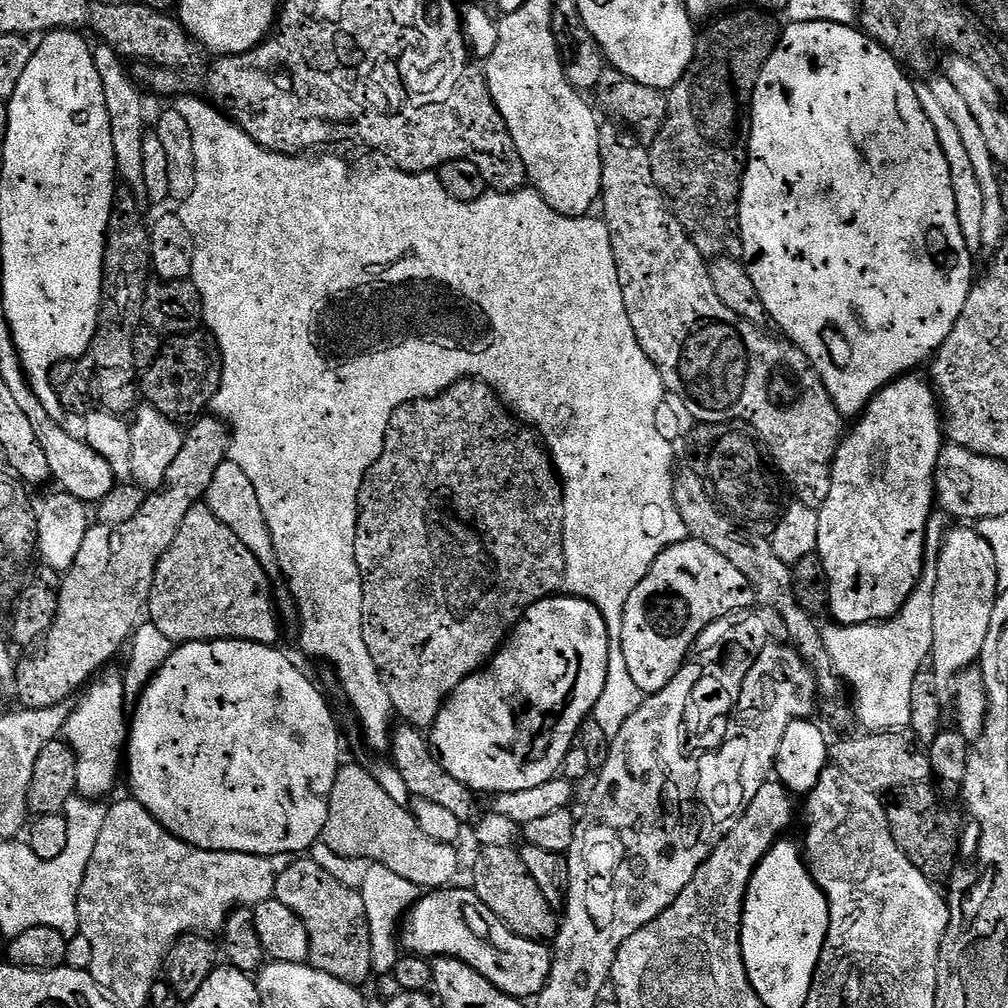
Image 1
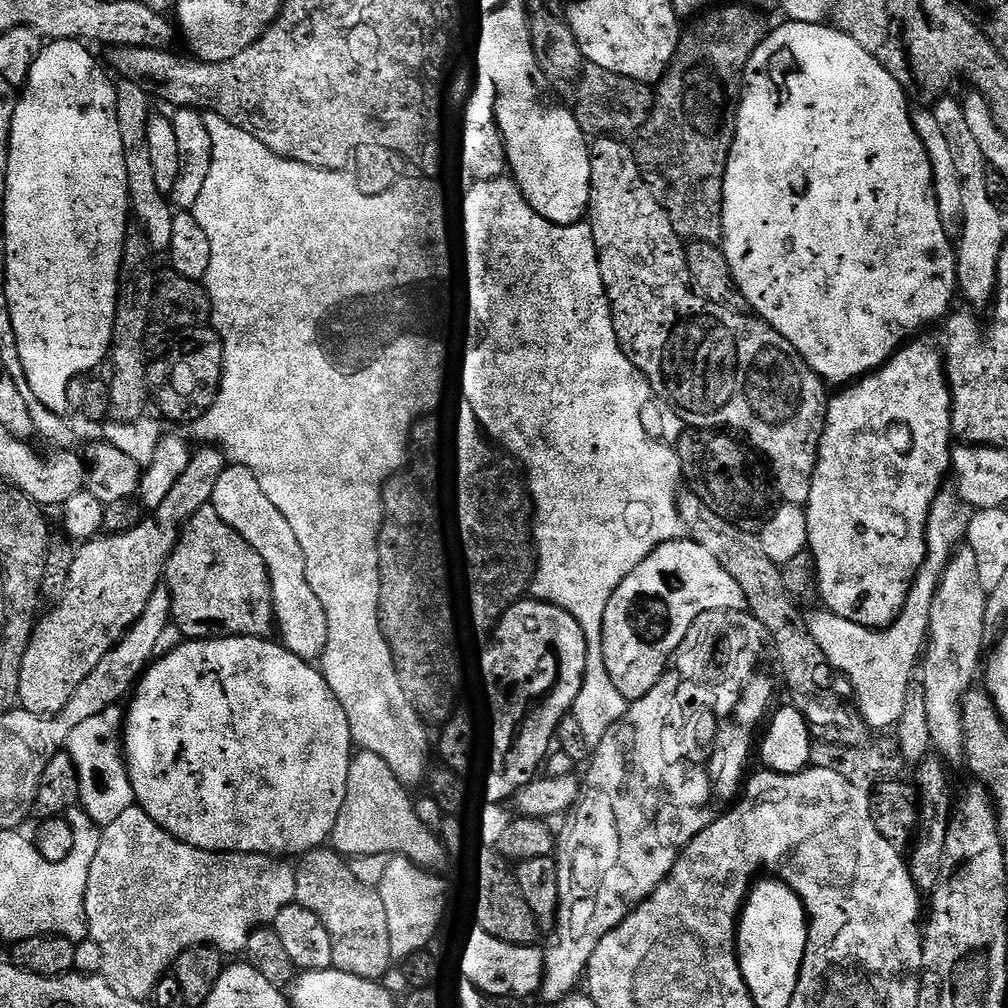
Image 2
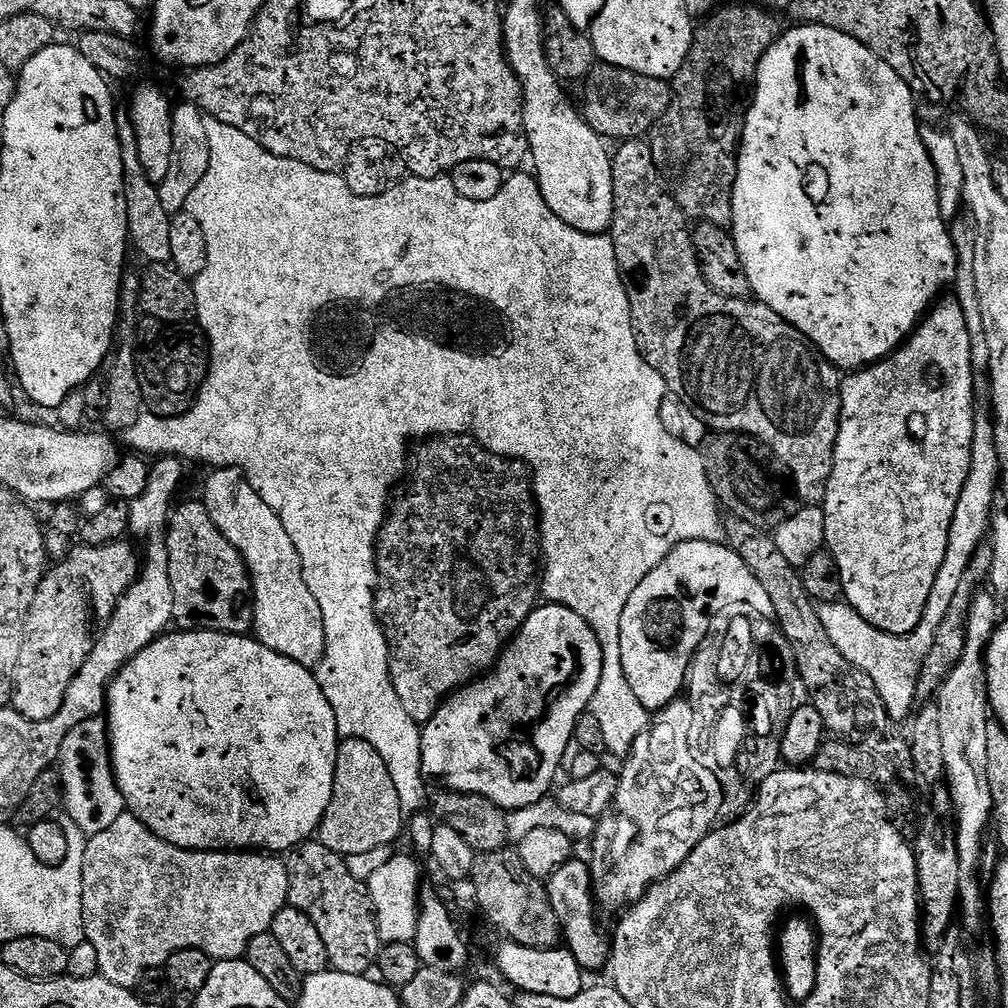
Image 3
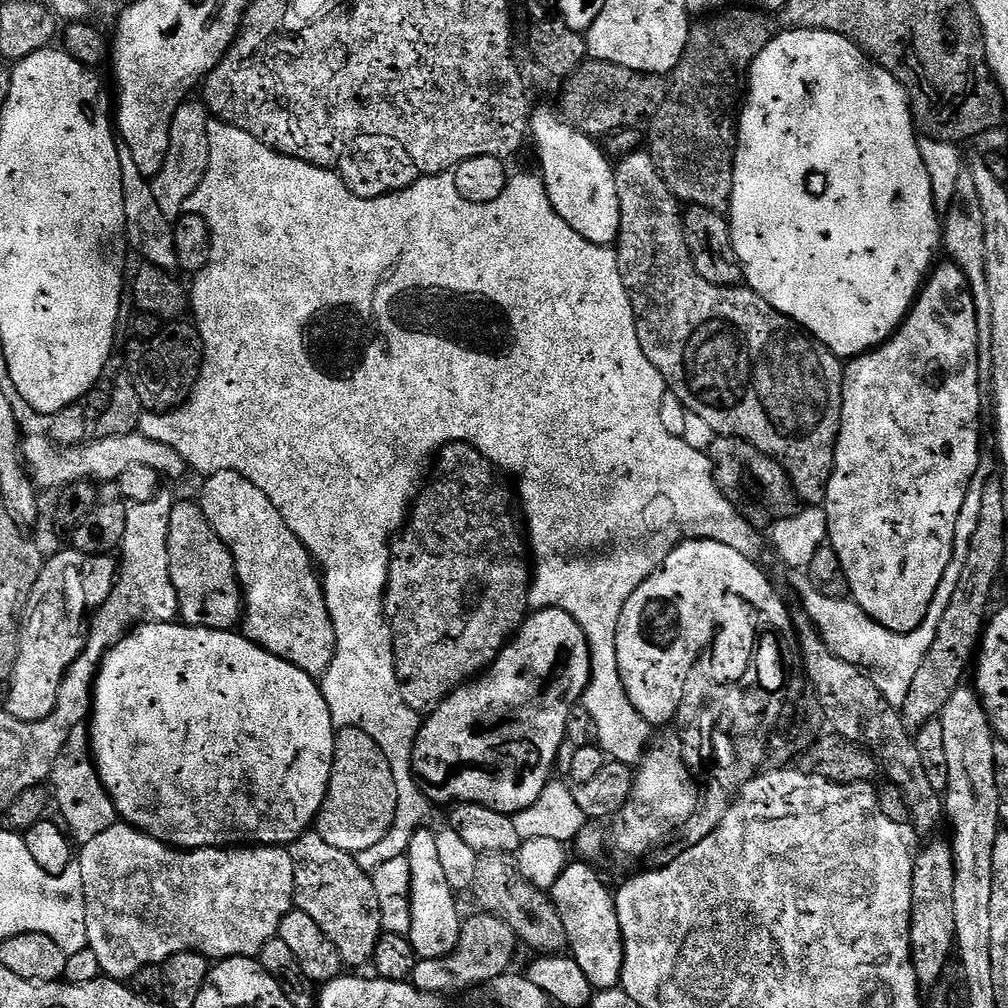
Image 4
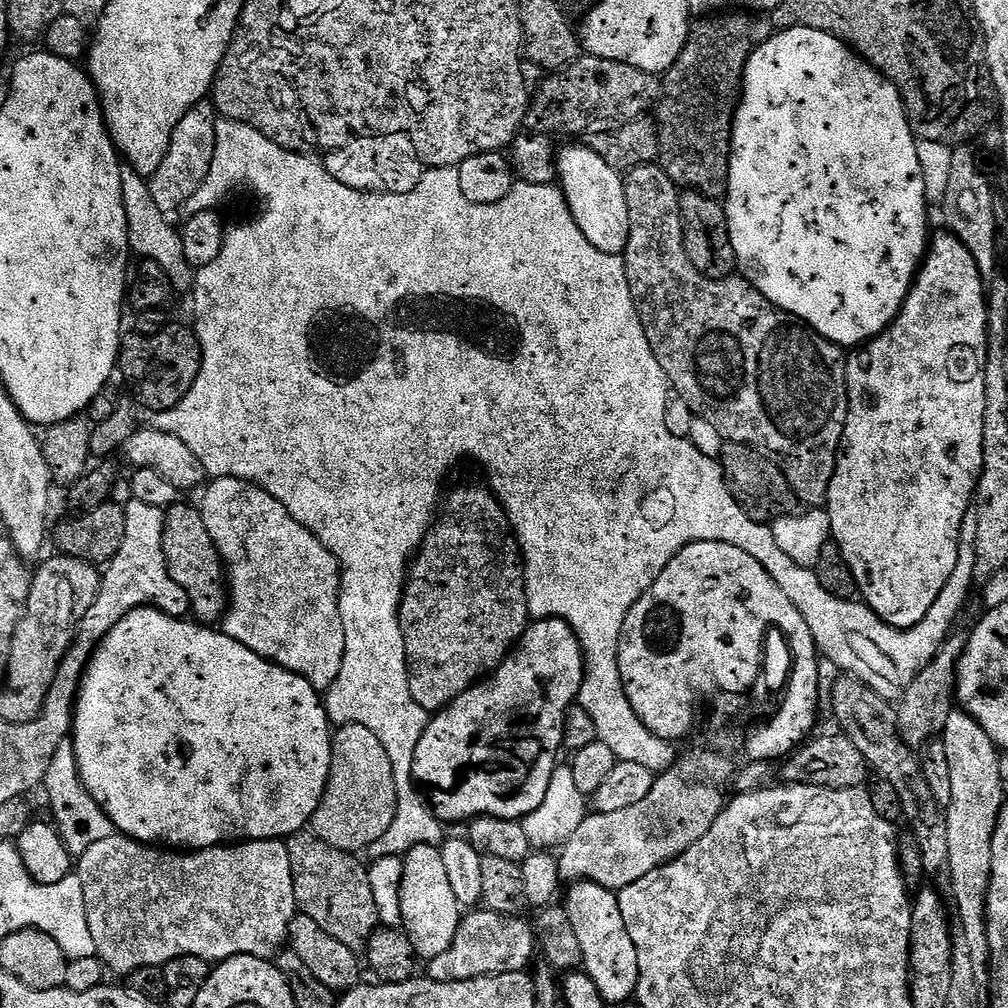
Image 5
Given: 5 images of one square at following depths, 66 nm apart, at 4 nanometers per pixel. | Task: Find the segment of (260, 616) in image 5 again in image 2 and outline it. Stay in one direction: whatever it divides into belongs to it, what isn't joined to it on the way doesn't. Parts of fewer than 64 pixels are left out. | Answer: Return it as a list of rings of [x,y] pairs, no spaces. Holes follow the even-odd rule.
[[[241,464],[226,466],[222,474],[218,474],[212,486],[210,506],[218,514],[218,518],[222,518],[222,522],[233,528],[260,556],[267,572],[267,591],[272,601],[274,628],[277,633],[280,631],[279,643],[295,656],[307,657],[308,647],[312,644],[312,612],[308,609],[310,600],[306,595],[306,585],[298,567],[297,557],[286,539],[284,519],[278,514],[276,507],[268,501],[266,494],[262,494],[250,470],[246,470]]]

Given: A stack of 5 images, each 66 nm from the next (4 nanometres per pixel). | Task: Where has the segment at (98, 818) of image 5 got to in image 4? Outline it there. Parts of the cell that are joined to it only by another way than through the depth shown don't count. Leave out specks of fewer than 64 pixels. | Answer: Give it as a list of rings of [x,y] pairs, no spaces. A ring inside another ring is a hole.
[[[87,727],[70,730],[70,738],[66,738],[66,746],[62,746],[62,754],[58,754],[52,767],[50,792],[54,797],[54,808],[60,811],[63,827],[77,845],[98,838],[102,830],[110,830],[110,826],[117,824],[116,807],[100,780],[100,771],[96,769],[92,737]]]

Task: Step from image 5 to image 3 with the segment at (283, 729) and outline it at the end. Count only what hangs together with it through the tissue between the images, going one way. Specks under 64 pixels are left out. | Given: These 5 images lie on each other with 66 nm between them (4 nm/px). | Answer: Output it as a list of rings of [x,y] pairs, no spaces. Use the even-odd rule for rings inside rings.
[[[172,630],[157,636],[128,661],[108,685],[106,723],[112,771],[116,774],[116,785],[124,796],[127,811],[137,816],[158,838],[191,852],[259,850],[264,854],[288,854],[319,833],[326,806],[330,806],[330,798],[334,794],[336,759],[342,739],[334,710],[330,710],[326,694],[322,694],[315,675],[309,669],[262,646],[251,635],[231,636],[225,632]]]

